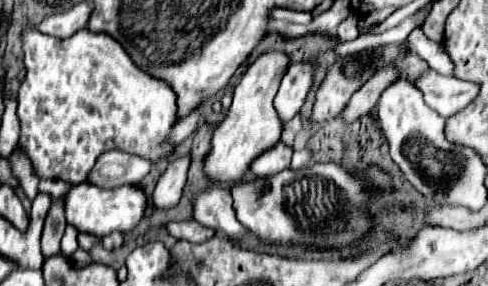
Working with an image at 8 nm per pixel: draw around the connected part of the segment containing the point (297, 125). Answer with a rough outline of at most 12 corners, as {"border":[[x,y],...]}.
{"border":[[295,115],[283,125],[281,143],[293,147],[301,131],[301,117]]}

